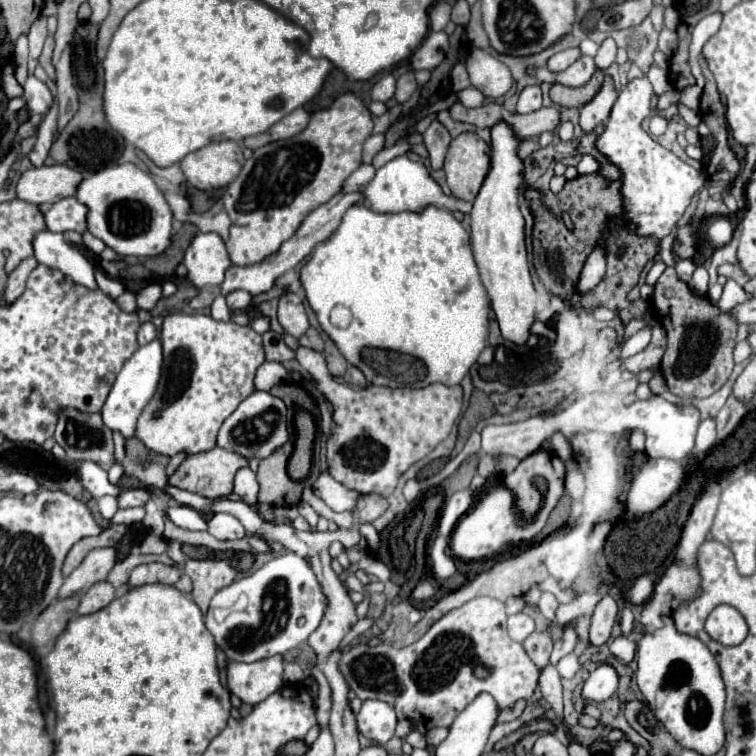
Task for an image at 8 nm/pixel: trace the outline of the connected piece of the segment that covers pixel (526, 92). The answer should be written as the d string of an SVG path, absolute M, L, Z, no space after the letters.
M531 85L525 87L519 93L519 101L517 101L517 113L533 113L537 109L543 107L543 93L539 85Z

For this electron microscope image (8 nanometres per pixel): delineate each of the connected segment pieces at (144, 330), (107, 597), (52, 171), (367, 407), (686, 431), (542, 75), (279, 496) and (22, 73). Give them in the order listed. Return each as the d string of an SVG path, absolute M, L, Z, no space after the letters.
M143 323L141 329L139 329L139 333L137 333L139 345L145 345L145 343L149 343L149 341L153 341L153 339L157 339L157 333L155 333L153 323Z
M101 581L95 583L81 599L81 605L77 609L77 615L91 615L101 611L101 607L107 607L115 599L115 589L111 583Z
M43 165L27 169L17 181L17 197L35 205L57 203L77 193L83 175L69 165Z
M299 347L297 361L301 363L303 369L307 369L311 373L313 379L317 379L317 389L329 399L329 403L333 407L331 437L327 441L329 473L335 481L357 491L359 495L375 493L381 497L389 497L393 493L393 489L397 487L399 477L419 459L429 455L449 435L451 427L455 425L457 417L461 415L461 407L463 407L463 387L461 385L447 387L443 383L433 383L423 389L407 389L407 387L391 389L391 387L369 385L365 389L351 389L343 383L333 381L333 377L327 371L323 353L307 349L307 347Z
M653 395L647 401L635 401L633 405L623 407L621 419L619 419L619 429L627 429L627 431L643 429L645 431L647 435L645 451L651 459L659 459L659 457L673 459L673 461L685 459L693 449L697 427L699 427L699 413L689 401L683 407L677 407L659 395Z
M581 57L569 69L559 73L553 73L549 69L529 69L529 73L535 75L541 83L565 83L567 87L583 87L593 77L595 63L591 57Z
M289 441L269 459L259 461L257 469L257 481L261 485L259 503L269 503L275 507L291 507L301 501L305 483L293 481L287 473L287 461L291 453L293 453L293 443Z
M21 35L15 43L15 63L17 63L17 79L23 83L27 77L27 57L29 57L29 47L27 47L27 37Z

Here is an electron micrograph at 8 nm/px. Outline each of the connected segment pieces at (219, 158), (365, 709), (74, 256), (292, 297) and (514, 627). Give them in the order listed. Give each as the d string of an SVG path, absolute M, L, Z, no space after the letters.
M219 141L189 153L181 161L181 169L189 185L209 191L229 185L239 175L243 163L245 157L239 143Z
M363 701L361 711L357 713L357 727L367 739L373 739L379 745L385 745L395 731L397 717L391 705L383 701Z
M43 231L35 237L33 241L35 249L35 259L51 269L59 269L63 275L73 279L73 283L83 285L91 291L97 289L95 281L95 269L93 265L85 259L85 255L71 243L65 241L61 233L51 233Z
M285 293L279 299L279 323L285 329L285 333L293 337L301 337L309 329L307 313L301 303L301 297L295 293Z
M515 613L515 615L511 615L507 627L509 627L509 637L513 641L519 641L519 643L525 641L535 631L535 623L533 623L529 613Z

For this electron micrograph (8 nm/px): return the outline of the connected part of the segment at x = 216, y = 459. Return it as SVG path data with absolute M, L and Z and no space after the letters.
M213 447L207 453L187 457L177 473L169 477L169 483L209 499L225 497L233 493L233 475L247 465L249 461L245 457Z

